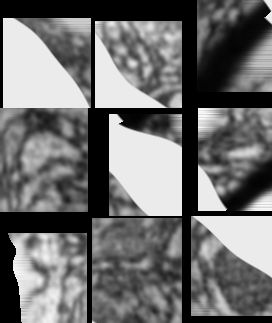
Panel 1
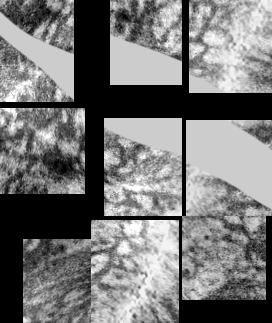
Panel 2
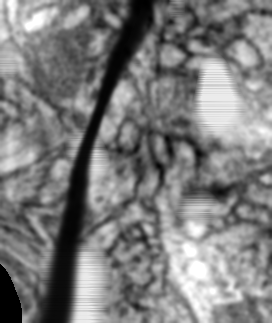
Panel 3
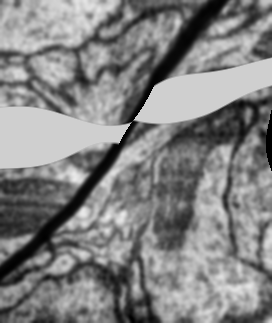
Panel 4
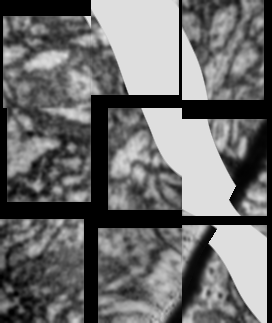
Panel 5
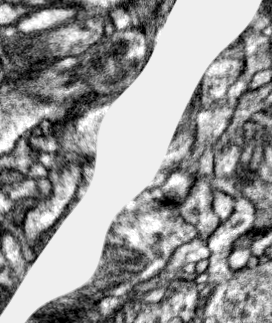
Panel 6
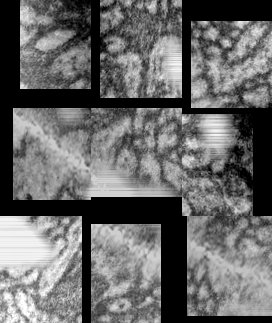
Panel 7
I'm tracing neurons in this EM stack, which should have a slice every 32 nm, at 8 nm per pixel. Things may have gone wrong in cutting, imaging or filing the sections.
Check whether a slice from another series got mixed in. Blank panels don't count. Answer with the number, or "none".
4

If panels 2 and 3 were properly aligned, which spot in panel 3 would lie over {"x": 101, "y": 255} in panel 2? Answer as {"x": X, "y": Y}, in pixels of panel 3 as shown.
{"x": 110, "y": 225}

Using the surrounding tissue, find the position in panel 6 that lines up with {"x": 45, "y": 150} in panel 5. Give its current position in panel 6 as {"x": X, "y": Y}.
{"x": 23, "y": 129}

